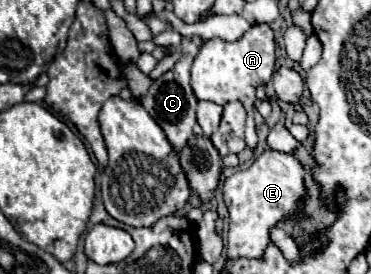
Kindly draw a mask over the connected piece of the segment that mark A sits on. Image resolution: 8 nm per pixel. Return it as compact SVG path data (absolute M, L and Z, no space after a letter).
M254 25L240 41L226 43L222 39L210 39L206 41L191 67L191 87L194 95L204 101L212 101L216 105L226 105L230 101L240 101L246 111L248 111L248 121L246 121L246 147L256 149L258 139L256 139L256 127L252 119L252 109L254 109L254 89L258 83L268 83L274 75L274 33L268 25Z

